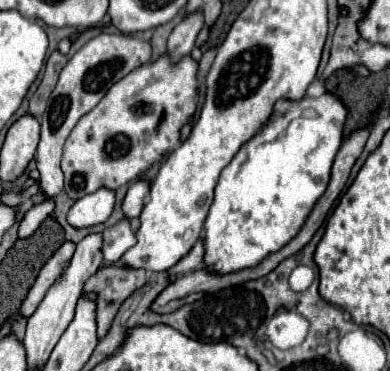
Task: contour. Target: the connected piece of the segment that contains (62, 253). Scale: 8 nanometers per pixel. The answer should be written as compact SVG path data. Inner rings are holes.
M67 240L67 242L57 250L57 254L53 254L53 258L41 268L41 272L39 272L33 288L29 290L27 298L23 300L23 304L21 304L21 308L19 308L17 318L29 318L29 316L37 310L37 306L39 306L39 302L43 300L43 296L47 294L47 290L49 290L49 288L53 286L53 282L59 278L63 266L73 258L75 248L77 248L77 244L71 242L71 240Z

